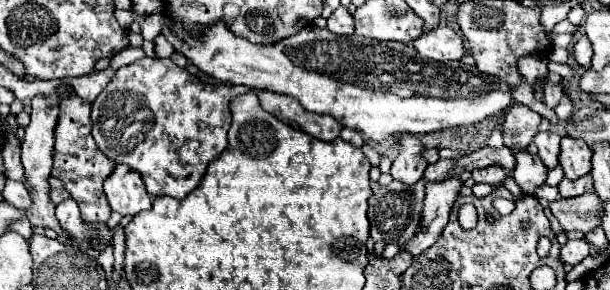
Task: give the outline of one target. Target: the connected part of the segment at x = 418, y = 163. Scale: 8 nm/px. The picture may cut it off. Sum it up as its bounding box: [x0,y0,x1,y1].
[389,134,427,186]

